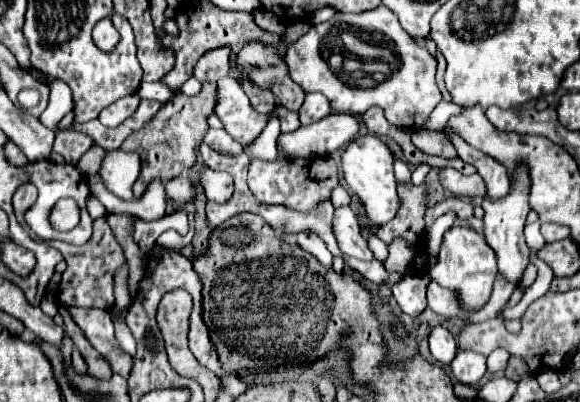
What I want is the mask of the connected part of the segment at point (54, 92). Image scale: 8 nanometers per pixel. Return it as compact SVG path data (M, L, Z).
M55 80L54 85L50 85L50 94L48 108L46 112L40 116L40 122L50 128L56 130L60 120L74 108L72 102L72 90L62 80Z

